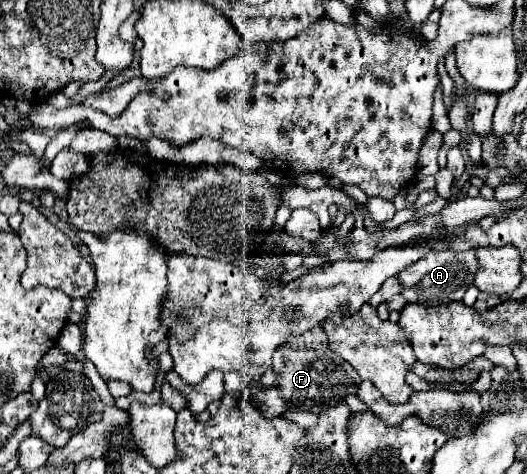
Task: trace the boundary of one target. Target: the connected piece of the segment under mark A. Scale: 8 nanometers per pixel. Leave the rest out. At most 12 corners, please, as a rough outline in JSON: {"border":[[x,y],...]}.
{"border":[[432,250],[398,280],[408,304],[462,300],[476,250]]}

